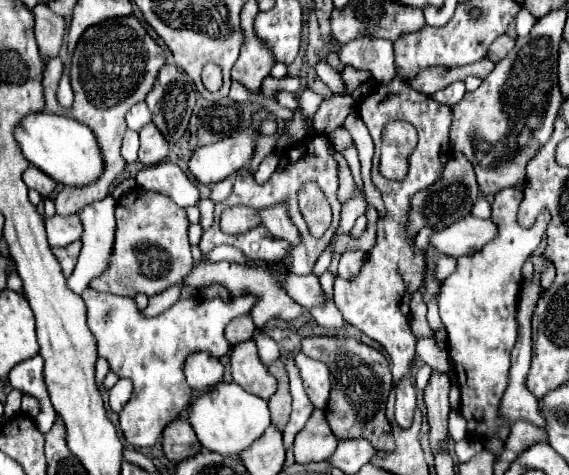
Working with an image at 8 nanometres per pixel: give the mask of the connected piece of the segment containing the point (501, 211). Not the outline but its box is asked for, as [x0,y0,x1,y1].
[440,188,550,440]

